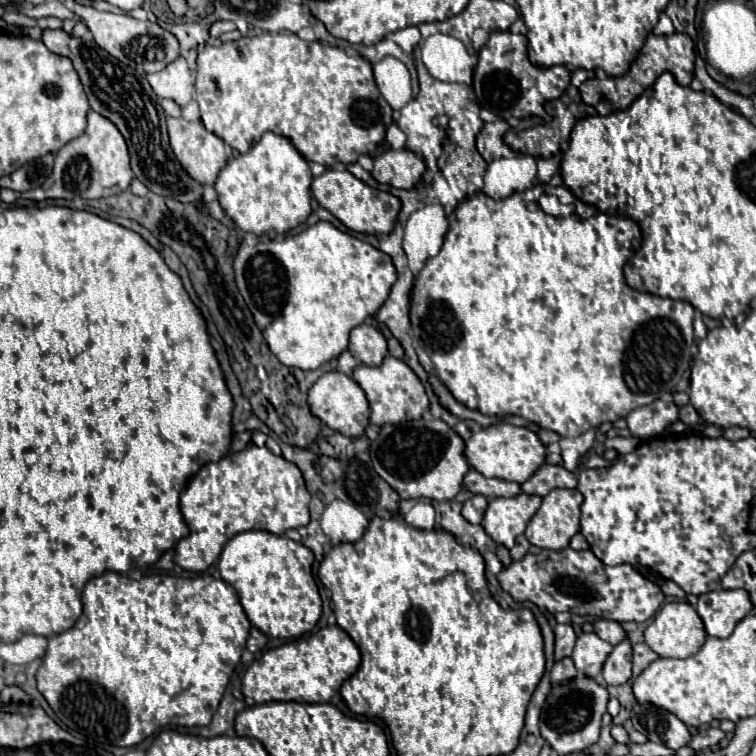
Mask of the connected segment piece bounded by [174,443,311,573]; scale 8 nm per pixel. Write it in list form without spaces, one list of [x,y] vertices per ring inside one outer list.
[[[249,443],[245,451],[225,455],[219,463],[203,465],[201,471],[183,489],[181,513],[189,527],[189,535],[176,544],[174,561],[185,571],[204,572],[209,565],[213,565],[219,559],[223,549],[223,537],[231,539],[233,535],[251,529],[283,535],[287,529],[305,527],[310,521],[310,501],[311,494],[305,489],[305,481],[297,465],[285,461],[283,457],[275,457],[266,446],[258,447],[255,443]]]

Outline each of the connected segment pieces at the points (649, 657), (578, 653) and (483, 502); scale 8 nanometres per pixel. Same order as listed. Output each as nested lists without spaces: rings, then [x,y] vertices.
[[[637,643],[637,645],[633,647],[633,651],[635,651],[635,657],[633,657],[633,677],[639,677],[641,671],[643,671],[651,661],[655,661],[659,655],[657,655],[655,651],[651,651],[645,643]]]
[[[583,633],[577,637],[571,659],[573,659],[577,671],[585,673],[587,677],[595,677],[595,675],[599,675],[611,649],[613,647],[607,641],[599,639],[595,633]]]
[[[473,495],[469,501],[463,503],[463,517],[473,523],[479,525],[483,519],[483,513],[487,509],[487,499],[483,495]]]

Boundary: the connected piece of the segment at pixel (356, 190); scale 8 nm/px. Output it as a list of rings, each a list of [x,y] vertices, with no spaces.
[[[327,169],[321,177],[313,179],[311,193],[313,193],[313,199],[321,207],[331,211],[345,227],[349,227],[351,231],[357,231],[357,233],[371,233],[371,235],[391,233],[391,229],[395,225],[395,217],[399,213],[397,197],[365,185],[363,181],[353,177],[349,171]]]

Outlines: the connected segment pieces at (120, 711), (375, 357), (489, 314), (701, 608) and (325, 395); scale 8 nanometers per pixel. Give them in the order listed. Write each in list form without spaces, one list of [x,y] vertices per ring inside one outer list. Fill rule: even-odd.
[[[105,571],[97,577],[93,577],[85,585],[85,589],[83,589],[83,615],[79,617],[79,621],[69,631],[59,633],[59,635],[49,639],[47,653],[45,653],[43,663],[37,671],[37,689],[47,699],[47,703],[51,705],[51,709],[55,711],[55,715],[61,719],[63,725],[67,725],[71,731],[83,733],[85,737],[91,737],[91,739],[99,739],[101,743],[107,743],[107,745],[133,747],[133,745],[139,745],[143,739],[151,737],[153,733],[163,731],[167,727],[209,725],[211,717],[215,715],[219,701],[225,693],[229,677],[241,659],[241,653],[243,653],[247,637],[249,637],[249,627],[251,627],[251,623],[249,623],[249,619],[247,619],[247,615],[239,603],[235,589],[229,583],[225,583],[223,579],[215,579],[211,575],[199,575],[193,579],[171,577],[171,575],[149,575],[149,577],[135,581],[135,579],[129,579],[121,573]]]
[[[359,325],[349,335],[349,351],[365,365],[381,365],[387,355],[387,341],[375,327]]]
[[[533,185],[523,193],[513,193],[505,199],[491,199],[485,193],[475,193],[465,199],[451,215],[449,215],[449,231],[445,235],[445,243],[441,251],[431,257],[421,273],[415,277],[413,299],[411,299],[411,325],[421,349],[429,355],[439,379],[453,393],[453,397],[467,405],[469,409],[477,409],[483,415],[519,415],[531,423],[537,423],[543,429],[551,429],[561,437],[577,437],[591,427],[599,427],[603,423],[615,423],[621,417],[627,417],[633,409],[653,403],[655,399],[663,399],[671,395],[683,373],[691,363],[691,345],[693,345],[693,313],[695,309],[687,301],[663,299],[651,293],[641,293],[631,289],[623,277],[625,261],[639,249],[641,245],[641,229],[629,217],[607,215],[597,207],[575,201],[575,211],[569,217],[553,217],[547,215],[539,207],[539,197],[547,193],[547,185]],[[637,327],[637,361],[635,357],[627,357],[629,345],[633,343]]]
[[[715,589],[699,595],[697,613],[705,623],[707,635],[729,637],[735,625],[751,611],[751,601],[743,589]]]
[[[329,371],[321,375],[315,381],[315,385],[309,389],[307,403],[315,417],[319,417],[329,429],[345,437],[359,437],[369,423],[369,405],[367,405],[363,389],[349,375],[339,373],[339,371]]]

